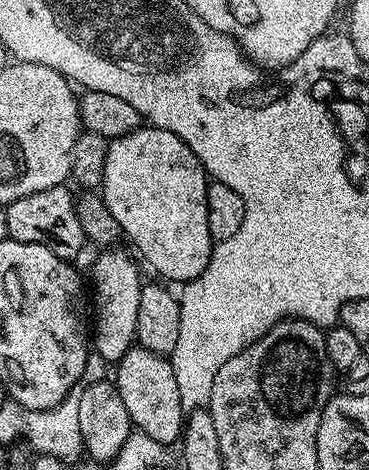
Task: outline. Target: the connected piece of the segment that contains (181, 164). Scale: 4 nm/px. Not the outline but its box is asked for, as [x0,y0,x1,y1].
[101,125,213,285]

